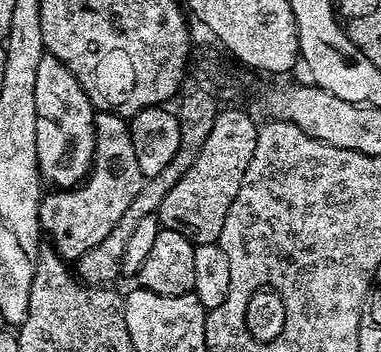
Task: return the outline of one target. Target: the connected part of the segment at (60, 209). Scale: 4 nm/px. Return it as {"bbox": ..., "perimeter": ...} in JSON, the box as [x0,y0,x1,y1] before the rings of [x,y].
{"bbox":[54,112,144,262],"perimeter":[[[98,112],[94,118],[94,137],[94,166],[89,176],[76,190],[72,190],[65,201],[67,204],[58,204],[54,208],[54,224],[62,231],[63,238],[70,243],[69,259],[74,262],[77,262],[85,252],[92,250],[92,246],[100,246],[100,242],[104,242],[104,238],[112,234],[112,226],[116,226],[124,210],[128,210],[132,198],[140,194],[140,186],[144,179],[140,174],[140,166],[136,166],[136,150],[132,150],[129,123],[123,117],[117,116],[114,112]]]}

